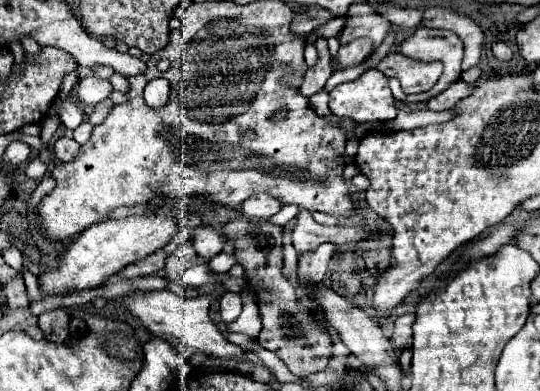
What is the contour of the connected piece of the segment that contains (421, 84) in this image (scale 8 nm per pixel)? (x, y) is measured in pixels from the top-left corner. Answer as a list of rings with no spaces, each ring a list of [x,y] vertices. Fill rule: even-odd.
[[[400,52],[388,54],[376,68],[386,78],[398,78],[406,94],[430,90],[442,74],[442,62],[420,62]]]

